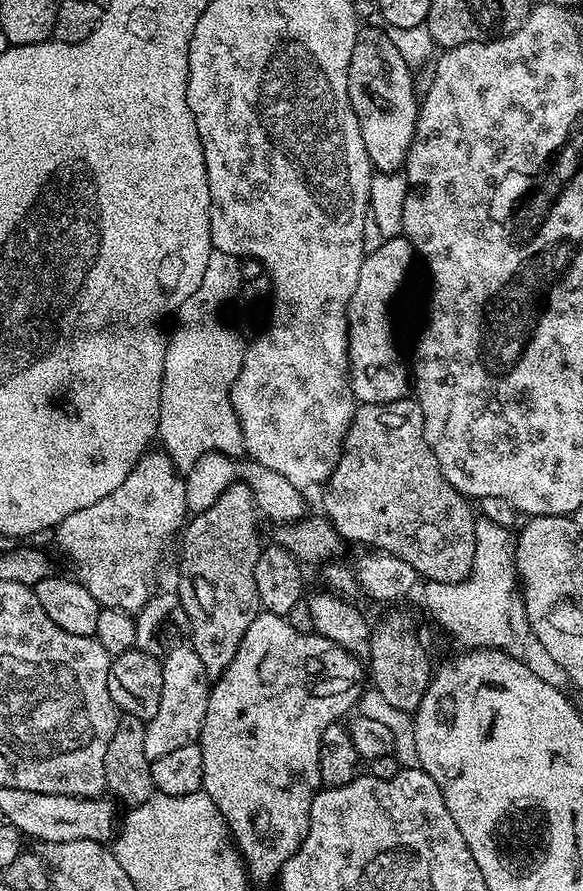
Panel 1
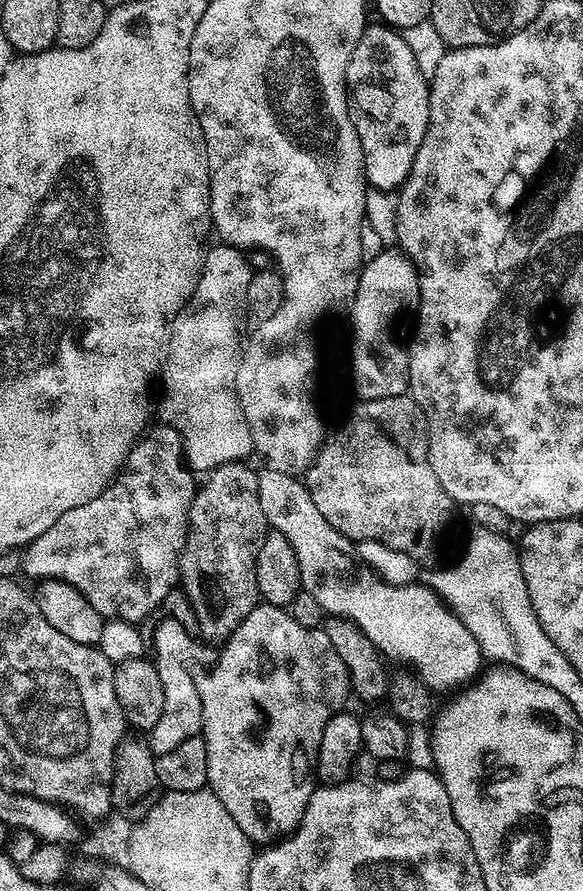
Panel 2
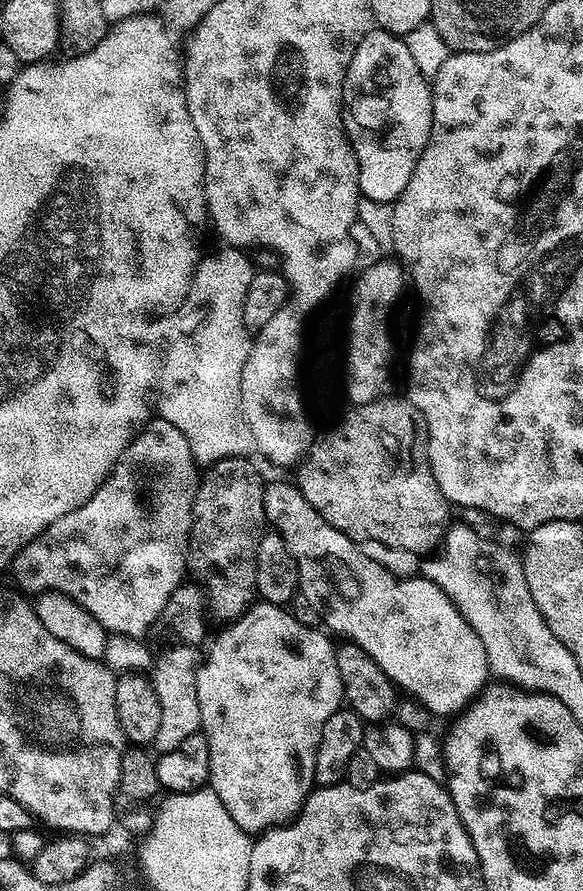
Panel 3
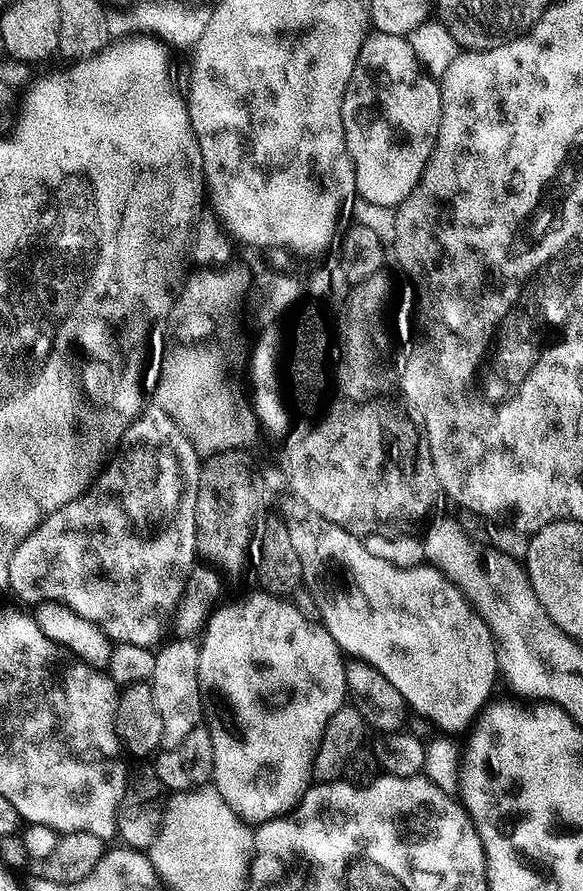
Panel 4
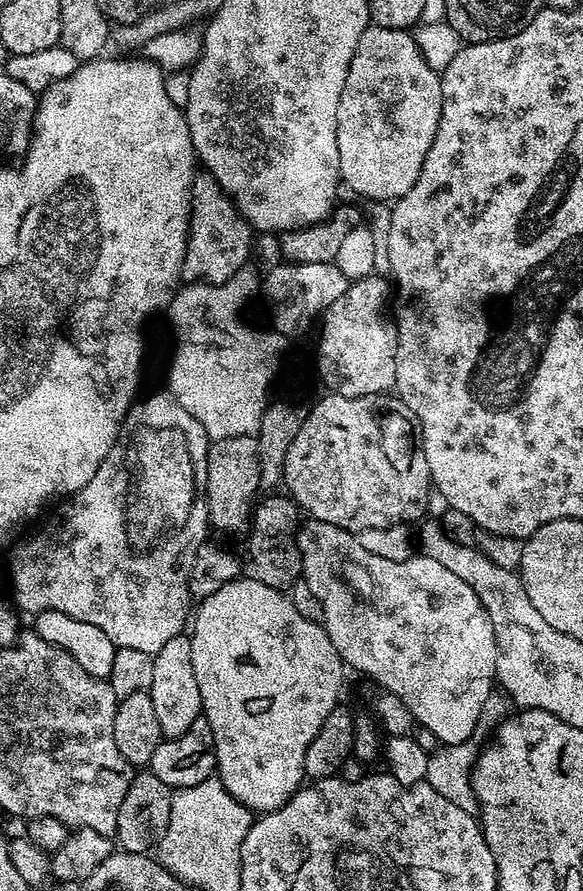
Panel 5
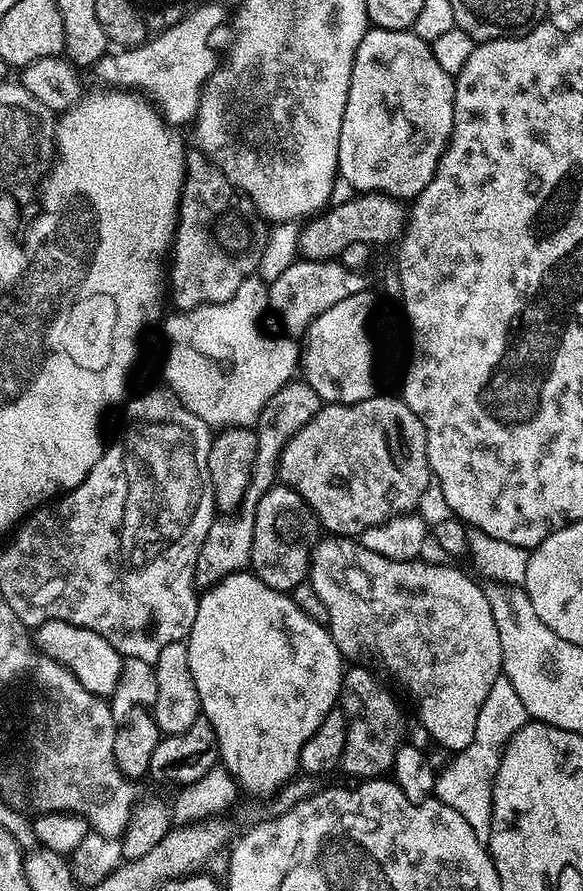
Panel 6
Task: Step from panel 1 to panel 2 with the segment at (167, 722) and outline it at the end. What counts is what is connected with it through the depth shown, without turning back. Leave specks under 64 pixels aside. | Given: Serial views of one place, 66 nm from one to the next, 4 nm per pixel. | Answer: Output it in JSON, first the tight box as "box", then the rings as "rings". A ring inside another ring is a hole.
{"box":[146,627,204,757],"rings":[[[167,627],[156,636],[156,656],[154,655],[158,678],[162,682],[162,714],[146,736],[147,746],[155,757],[174,750],[181,742],[186,742],[186,738],[201,735],[204,726],[200,685],[191,672],[193,637],[181,628]]]}

